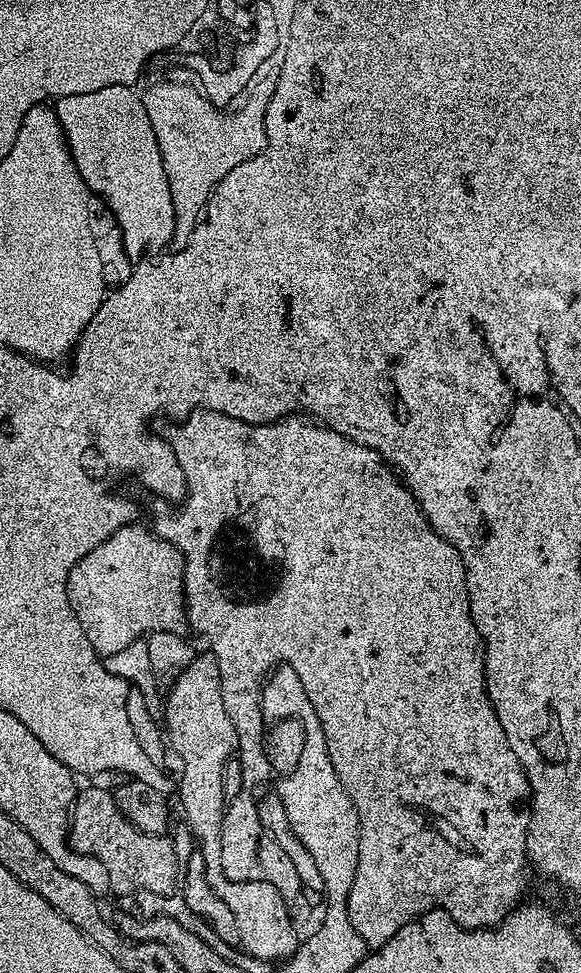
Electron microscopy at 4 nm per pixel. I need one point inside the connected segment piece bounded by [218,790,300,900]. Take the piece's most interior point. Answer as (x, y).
(246, 853)

